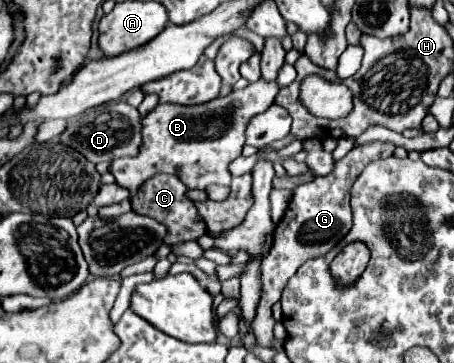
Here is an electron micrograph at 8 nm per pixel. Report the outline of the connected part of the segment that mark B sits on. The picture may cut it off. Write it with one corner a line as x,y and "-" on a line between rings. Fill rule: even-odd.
256,81
250,83
246,89
242,91
232,91
226,97
218,97
212,99
204,105
156,105
154,111
150,111
146,117
142,117
142,147
138,157
122,157
122,159
114,159
110,165
112,175
116,177
116,183
120,183
122,187
130,189
130,195
136,193
138,185
144,183
146,179
154,177
156,173
172,173
178,175
178,179
182,179
182,183
188,189
204,189
212,183
220,183
220,185
230,185
230,163
240,157
245,145
246,123
250,117
254,117
256,113
266,111
274,99
278,95
278,85
276,81
268,83
268,81
-
202,151
206,153
204,157
208,157
208,163
202,163

